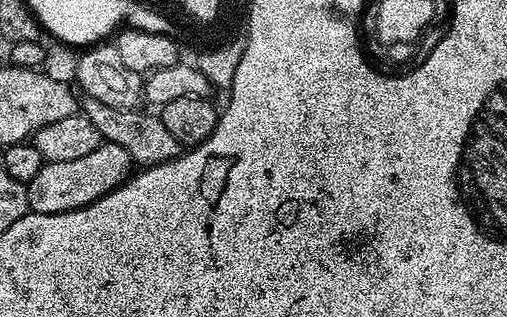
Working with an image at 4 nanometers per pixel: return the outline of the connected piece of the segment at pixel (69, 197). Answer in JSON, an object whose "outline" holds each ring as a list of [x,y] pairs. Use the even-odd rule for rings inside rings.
{"outline":[[[106,141],[99,144],[93,153],[86,157],[76,157],[73,161],[44,162],[43,168],[33,177],[33,181],[25,184],[27,189],[27,205],[34,213],[69,213],[105,197],[113,189],[117,189],[133,174],[133,164],[129,153],[121,145],[113,145]]]}

